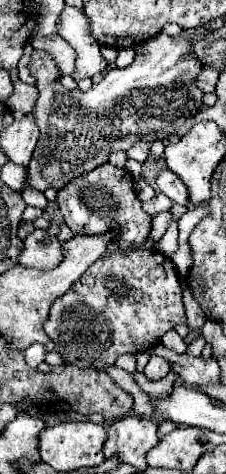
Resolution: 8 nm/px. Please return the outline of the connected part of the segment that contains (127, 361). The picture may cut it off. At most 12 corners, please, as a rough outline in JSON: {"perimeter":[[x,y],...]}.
{"perimeter":[[122,354],[114,362],[116,368],[126,372],[136,370],[134,354]]}

